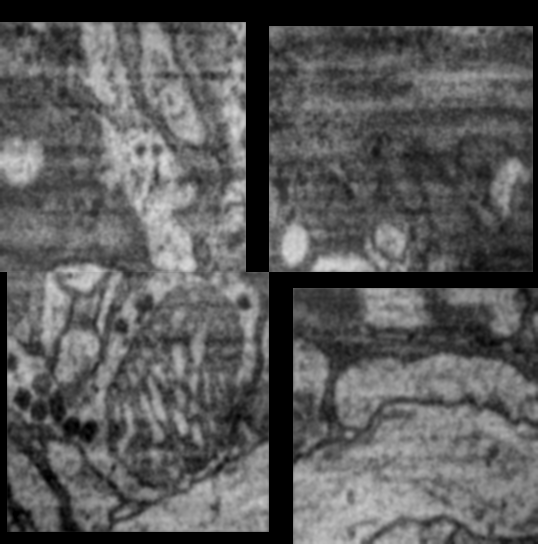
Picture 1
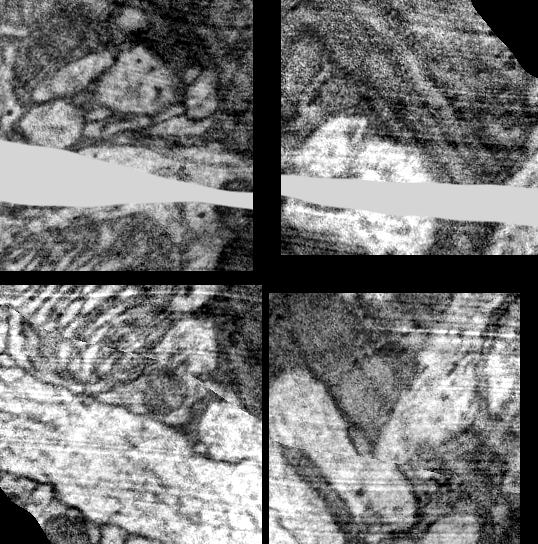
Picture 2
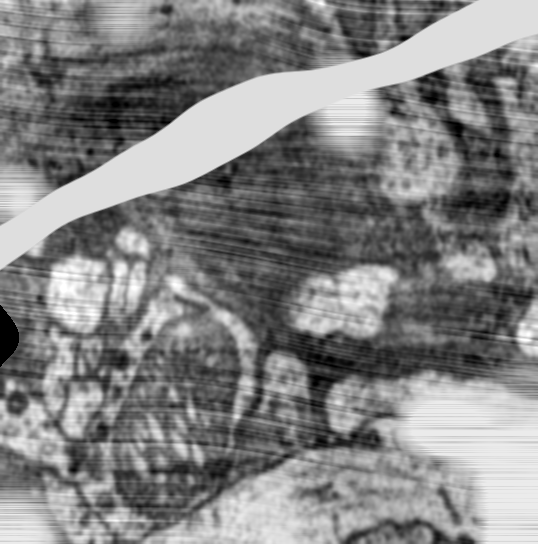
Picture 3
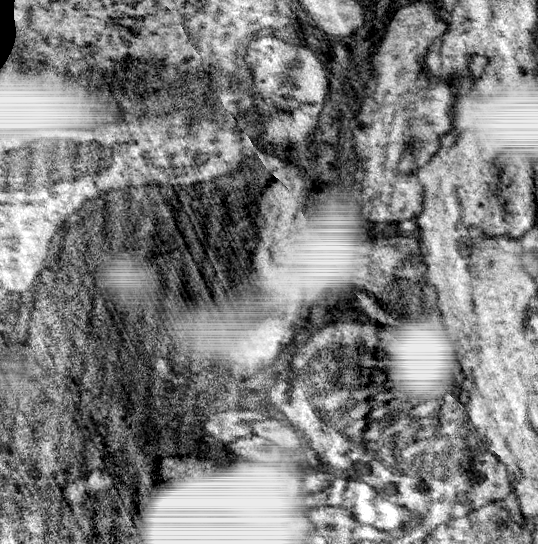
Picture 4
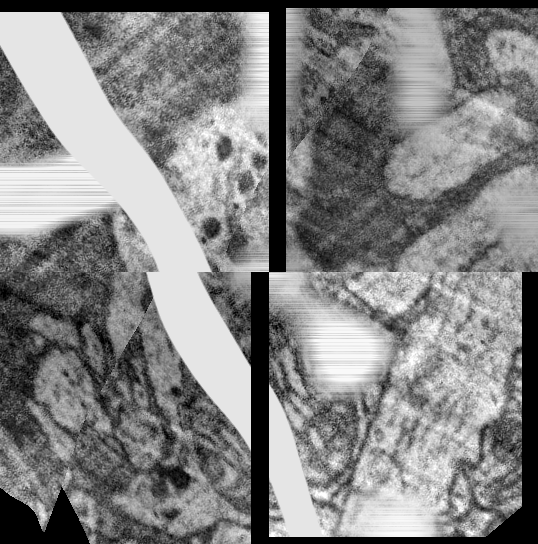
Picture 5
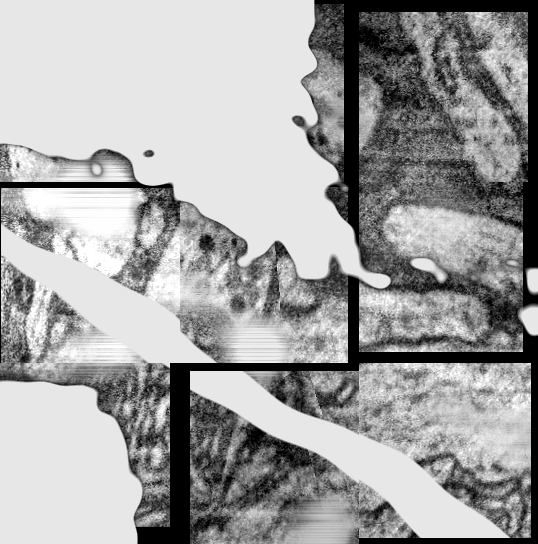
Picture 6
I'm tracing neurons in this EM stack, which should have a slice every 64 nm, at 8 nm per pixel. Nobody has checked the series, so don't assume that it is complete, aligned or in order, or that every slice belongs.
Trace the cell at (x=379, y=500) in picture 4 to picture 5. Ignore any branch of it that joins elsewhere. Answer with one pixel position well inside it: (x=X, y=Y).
(x=143, y=437)

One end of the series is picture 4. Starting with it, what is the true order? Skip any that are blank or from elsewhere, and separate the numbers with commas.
4, 3, 1, 2, 5, 6

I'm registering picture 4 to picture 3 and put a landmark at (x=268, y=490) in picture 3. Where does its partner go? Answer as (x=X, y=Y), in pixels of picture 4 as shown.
(x=456, y=294)

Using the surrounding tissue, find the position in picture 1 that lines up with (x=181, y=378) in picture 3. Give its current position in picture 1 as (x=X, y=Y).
(x=182, y=353)

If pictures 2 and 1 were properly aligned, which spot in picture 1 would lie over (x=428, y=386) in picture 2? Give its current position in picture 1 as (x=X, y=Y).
(x=157, y=183)

